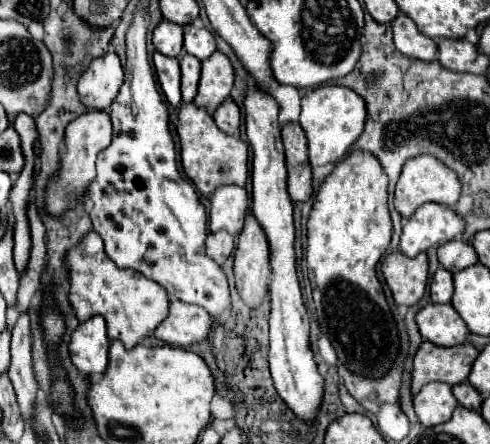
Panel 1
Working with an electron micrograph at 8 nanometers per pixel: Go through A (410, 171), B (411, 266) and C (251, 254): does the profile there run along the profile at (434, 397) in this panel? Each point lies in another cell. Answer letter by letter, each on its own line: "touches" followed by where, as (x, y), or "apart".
A: apart
B: apart
C: apart

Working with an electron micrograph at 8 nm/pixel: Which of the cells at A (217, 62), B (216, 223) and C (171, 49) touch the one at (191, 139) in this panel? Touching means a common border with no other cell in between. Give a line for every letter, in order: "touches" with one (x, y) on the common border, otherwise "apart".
A: touches (202, 107)
B: touches (225, 185)
C: apart

